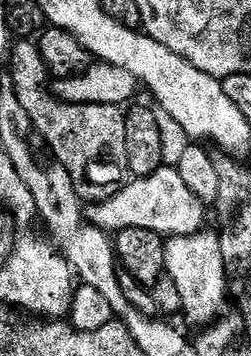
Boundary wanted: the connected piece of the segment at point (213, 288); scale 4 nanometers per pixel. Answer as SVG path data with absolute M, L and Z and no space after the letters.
M205 229L196 235L168 238L163 249L163 265L166 278L183 306L184 317L202 325L216 322L229 296L229 268L221 257L218 234Z

